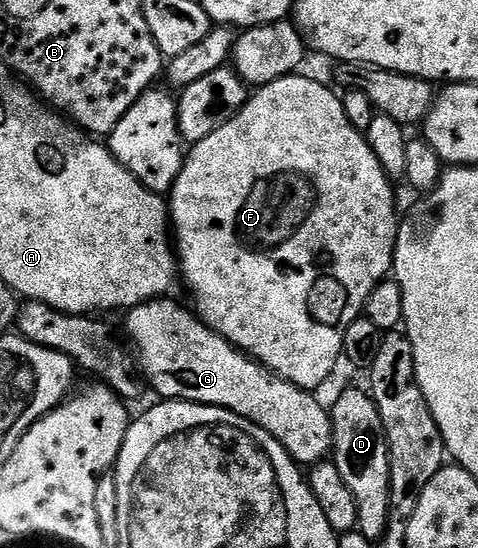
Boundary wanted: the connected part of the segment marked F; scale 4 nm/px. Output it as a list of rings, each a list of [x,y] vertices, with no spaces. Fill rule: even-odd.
[[[291,74],[291,75],[288,75],[288,76],[285,76],[285,77],[284,77],[284,78],[280,78],[280,79],[279,79],[279,80],[277,80],[277,81],[276,81],[276,82],[272,82],[272,83],[271,83],[271,84],[263,84],[263,85],[261,85],[261,87],[259,87],[259,88],[258,88],[258,89],[257,89],[257,91],[255,91],[255,92],[258,92],[258,93],[256,93],[256,94],[255,94],[255,96],[254,96],[254,93],[253,93],[253,95],[251,95],[251,96],[250,96],[250,97],[249,97],[249,99],[247,99],[247,102],[246,102],[246,104],[245,104],[245,105],[244,105],[244,107],[242,107],[242,108],[241,108],[241,110],[240,110],[240,111],[238,111],[238,113],[237,113],[237,114],[235,114],[235,115],[234,115],[234,116],[233,116],[233,117],[232,117],[232,119],[231,119],[231,120],[229,120],[229,121],[228,121],[228,122],[224,122],[224,126],[220,126],[220,130],[215,130],[215,131],[214,131],[214,133],[212,133],[212,134],[208,134],[208,138],[204,138],[204,142],[200,142],[200,143],[199,143],[199,144],[196,144],[196,145],[193,145],[193,147],[191,147],[191,148],[190,148],[190,149],[189,149],[189,151],[187,151],[187,152],[186,152],[186,153],[185,153],[185,156],[184,156],[184,159],[183,159],[183,162],[182,162],[182,169],[181,169],[181,170],[180,170],[180,174],[179,174],[179,175],[178,175],[178,177],[177,177],[177,178],[176,178],[176,182],[175,182],[175,183],[174,183],[174,186],[173,186],[173,188],[171,188],[171,189],[170,189],[170,191],[169,191],[169,193],[168,193],[168,219],[169,219],[169,221],[170,221],[170,223],[171,223],[171,225],[172,225],[172,240],[173,240],[173,243],[174,243],[174,244],[175,244],[175,245],[176,245],[176,255],[177,255],[177,258],[178,258],[178,263],[179,263],[179,265],[180,265],[180,276],[181,276],[181,279],[182,279],[182,280],[183,280],[183,281],[184,281],[184,284],[185,284],[185,280],[186,280],[186,284],[187,284],[187,286],[188,286],[188,287],[190,287],[190,292],[191,292],[191,294],[192,294],[192,295],[194,295],[194,304],[193,304],[193,303],[192,303],[192,308],[193,308],[193,311],[194,311],[194,312],[195,312],[195,313],[196,313],[196,315],[197,315],[197,317],[198,317],[198,319],[200,319],[200,320],[203,320],[203,322],[205,322],[205,323],[206,323],[206,324],[207,324],[207,326],[209,326],[209,328],[211,328],[211,329],[212,329],[212,330],[213,330],[213,331],[214,331],[214,332],[215,332],[215,333],[216,333],[216,334],[220,334],[220,335],[221,335],[221,336],[223,336],[223,338],[224,338],[224,339],[226,339],[226,340],[227,340],[227,341],[228,341],[228,343],[229,343],[229,344],[233,344],[233,345],[234,345],[234,347],[235,347],[235,348],[237,348],[237,349],[238,349],[238,351],[240,351],[240,352],[245,352],[245,353],[246,353],[246,355],[247,355],[247,356],[249,356],[249,357],[250,357],[250,359],[252,359],[252,360],[257,360],[257,361],[258,361],[258,363],[259,363],[259,364],[261,364],[261,365],[262,365],[262,367],[264,367],[264,368],[268,368],[268,369],[270,369],[270,371],[272,371],[272,372],[275,372],[275,373],[276,373],[276,374],[277,374],[277,375],[278,375],[278,377],[280,377],[280,378],[281,378],[281,379],[282,379],[282,380],[287,380],[287,381],[288,381],[288,382],[292,382],[292,383],[293,383],[293,384],[294,384],[294,385],[296,385],[296,387],[298,387],[298,388],[300,388],[300,389],[303,389],[303,390],[318,390],[318,387],[320,387],[320,386],[321,386],[321,384],[322,384],[322,383],[324,383],[324,382],[325,382],[325,380],[326,380],[326,379],[328,379],[328,378],[329,378],[329,376],[330,376],[330,375],[332,375],[332,374],[333,374],[333,372],[334,372],[334,367],[336,367],[336,366],[337,366],[337,364],[338,364],[338,360],[339,360],[339,364],[340,364],[340,357],[341,357],[341,356],[342,356],[342,343],[343,343],[343,342],[344,342],[344,330],[348,330],[348,326],[352,326],[352,322],[353,322],[353,321],[354,321],[354,320],[356,320],[356,319],[359,319],[359,317],[361,317],[361,316],[362,316],[362,315],[363,315],[363,312],[364,312],[364,309],[365,309],[365,306],[366,306],[366,299],[367,299],[367,298],[368,298],[368,294],[372,294],[372,290],[373,290],[373,289],[374,289],[374,287],[375,287],[375,286],[377,286],[377,285],[378,285],[378,283],[379,283],[379,282],[380,282],[380,281],[381,281],[381,280],[384,280],[384,279],[387,279],[387,277],[389,277],[389,276],[390,276],[390,275],[391,275],[391,272],[392,272],[392,269],[393,269],[393,266],[394,266],[394,243],[396,243],[396,241],[397,241],[397,240],[398,240],[398,226],[399,226],[399,223],[400,223],[400,212],[397,212],[397,210],[396,210],[396,209],[394,209],[394,188],[393,188],[393,186],[392,186],[392,185],[390,185],[390,184],[393,184],[393,183],[392,183],[392,180],[391,180],[391,177],[389,177],[389,176],[387,176],[387,175],[386,175],[386,172],[385,172],[385,170],[384,170],[384,169],[382,169],[382,167],[381,167],[381,166],[380,166],[380,162],[379,162],[379,161],[378,161],[378,159],[377,159],[377,158],[376,158],[376,154],[375,154],[375,153],[374,153],[374,151],[373,151],[373,150],[372,150],[372,146],[371,146],[371,145],[370,145],[370,143],[369,143],[369,142],[368,142],[368,141],[366,141],[366,138],[365,138],[365,135],[363,135],[363,133],[360,133],[360,132],[357,132],[357,130],[356,130],[356,129],[354,129],[354,127],[353,127],[353,126],[352,126],[352,122],[348,122],[348,114],[344,114],[344,106],[343,106],[343,105],[342,105],[342,102],[341,102],[341,99],[340,99],[340,96],[339,96],[339,93],[337,93],[337,94],[336,94],[336,93],[334,93],[334,92],[333,92],[333,90],[332,90],[332,89],[330,89],[330,88],[325,88],[325,86],[324,86],[324,85],[322,85],[322,84],[321,84],[321,82],[320,82],[320,81],[318,81],[318,80],[309,80],[309,78],[308,78],[308,77],[306,77],[306,76],[302,76],[302,75],[303,75],[303,74]]]

